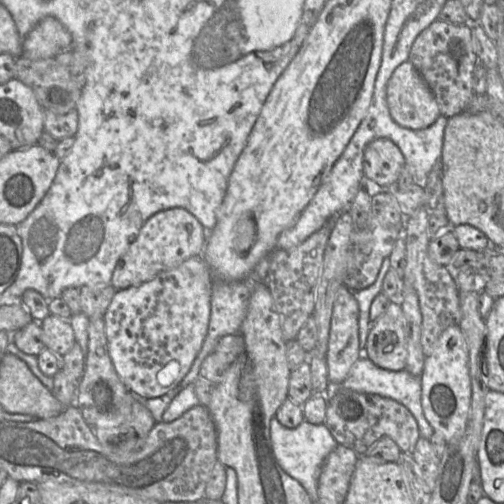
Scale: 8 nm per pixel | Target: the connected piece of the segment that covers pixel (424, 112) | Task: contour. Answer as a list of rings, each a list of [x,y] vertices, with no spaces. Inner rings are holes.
[[[409,61],[399,65],[391,75],[386,100],[393,121],[407,129],[428,128],[441,115],[432,91]]]

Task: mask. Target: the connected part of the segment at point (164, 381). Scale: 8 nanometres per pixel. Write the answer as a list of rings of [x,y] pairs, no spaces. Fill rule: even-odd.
[[[202,255],[188,258],[177,267],[163,271],[151,280],[146,281],[140,285],[132,286],[115,292],[104,314],[105,334],[108,342],[108,350],[116,373],[118,374],[122,382],[126,385],[126,387],[137,398],[141,400],[146,400],[162,396],[169,391],[175,389],[180,384],[182,379],[186,377],[207,335],[211,315],[211,292],[213,280],[214,277],[212,277],[212,274]]]

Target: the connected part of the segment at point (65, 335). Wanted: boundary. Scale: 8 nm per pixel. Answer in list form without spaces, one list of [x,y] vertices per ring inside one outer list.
[[[49,314],[40,323],[45,347],[59,357],[65,355],[76,343],[69,320]]]

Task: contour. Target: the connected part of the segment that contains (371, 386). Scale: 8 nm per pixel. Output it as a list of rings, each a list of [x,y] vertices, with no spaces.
[[[361,356],[351,367],[346,379],[340,384],[329,381],[326,391],[326,399],[331,398],[340,388],[351,389],[360,393],[378,394],[383,397],[391,398],[407,407],[417,420],[420,436],[430,439],[434,433],[434,428],[424,415],[422,407],[422,383],[421,377],[412,375],[406,369],[391,371],[375,365],[368,357]]]

